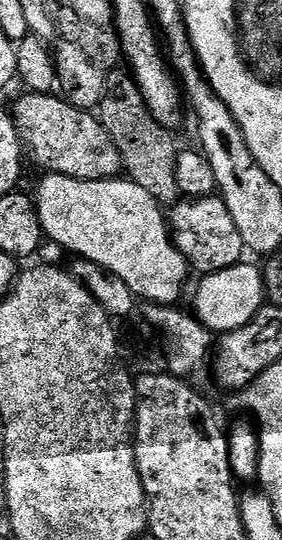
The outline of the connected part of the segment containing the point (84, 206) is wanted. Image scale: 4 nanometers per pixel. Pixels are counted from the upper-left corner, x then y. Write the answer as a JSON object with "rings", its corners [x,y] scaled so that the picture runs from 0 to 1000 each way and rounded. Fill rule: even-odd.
{"rings":[[[191,322],[156,328],[138,341],[138,357],[121,357],[117,369],[124,383],[138,387],[145,419],[170,446],[199,444],[216,457],[298,474],[323,493],[415,507],[415,515],[429,515],[429,522],[443,522],[496,557],[610,567],[638,561],[649,531],[663,526],[670,483],[635,467],[610,443],[582,380],[550,370],[528,352],[486,344],[461,330],[262,333],[241,326]]]}

